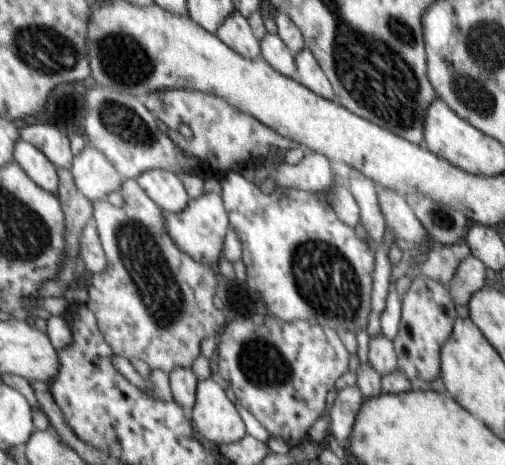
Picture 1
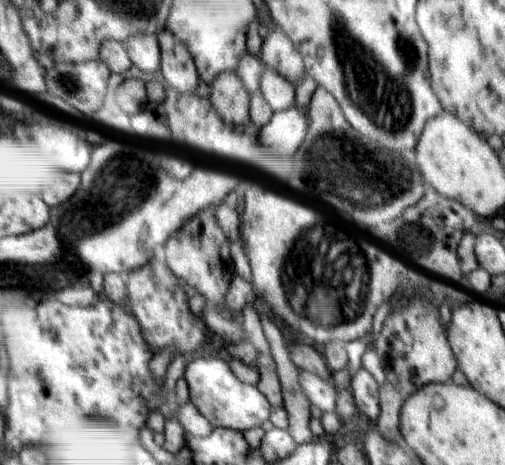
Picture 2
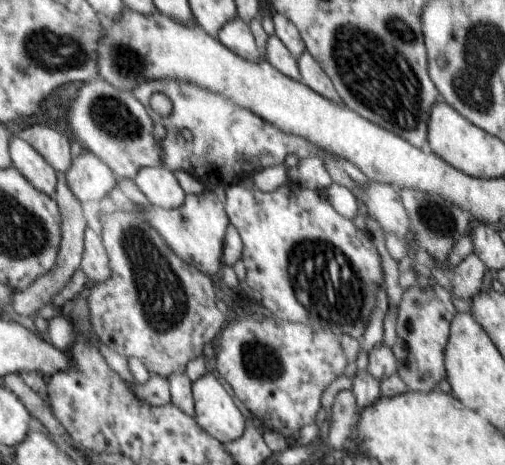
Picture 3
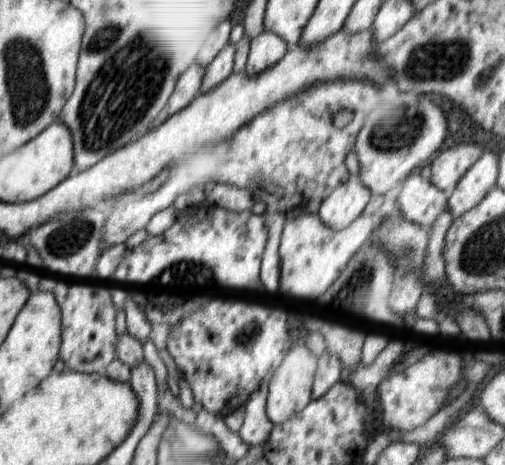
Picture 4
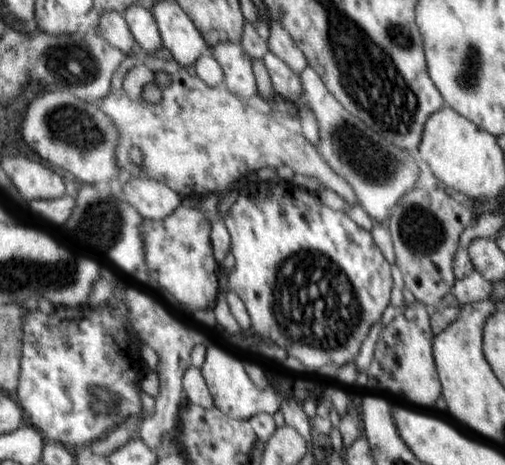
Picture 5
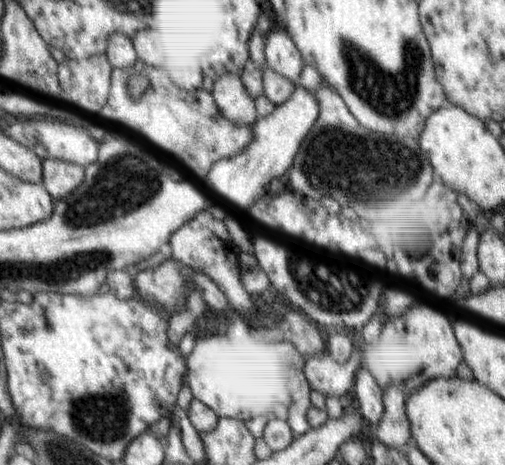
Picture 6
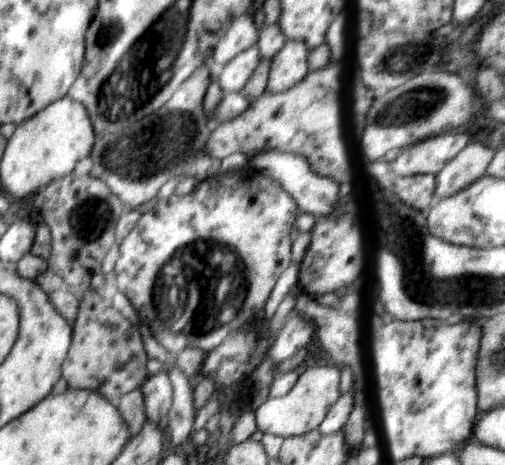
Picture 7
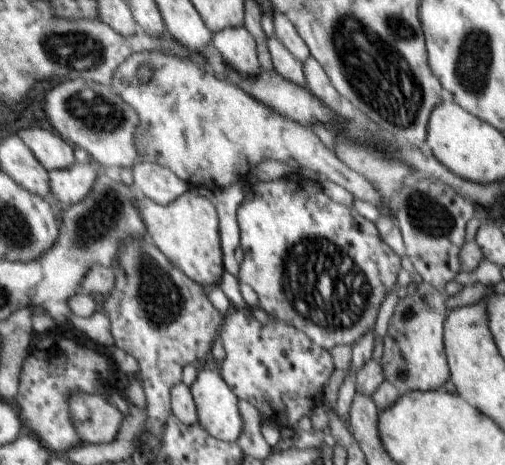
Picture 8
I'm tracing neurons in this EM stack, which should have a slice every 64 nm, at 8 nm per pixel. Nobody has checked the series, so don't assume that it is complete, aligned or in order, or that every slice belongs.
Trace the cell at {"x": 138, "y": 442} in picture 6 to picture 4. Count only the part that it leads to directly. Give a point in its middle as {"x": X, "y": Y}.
{"x": 396, "y": 457}

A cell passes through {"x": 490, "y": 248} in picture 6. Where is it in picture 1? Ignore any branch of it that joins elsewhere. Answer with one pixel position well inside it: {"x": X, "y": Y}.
{"x": 484, "y": 243}

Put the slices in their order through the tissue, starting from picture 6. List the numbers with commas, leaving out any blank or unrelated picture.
6, 2, 7, 5, 8, 4, 3, 1

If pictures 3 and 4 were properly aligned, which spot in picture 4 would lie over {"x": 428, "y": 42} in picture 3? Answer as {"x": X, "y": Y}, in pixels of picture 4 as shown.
{"x": 74, "y": 56}

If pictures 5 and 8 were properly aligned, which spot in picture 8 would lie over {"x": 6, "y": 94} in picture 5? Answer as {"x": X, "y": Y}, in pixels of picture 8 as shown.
{"x": 15, "y": 78}

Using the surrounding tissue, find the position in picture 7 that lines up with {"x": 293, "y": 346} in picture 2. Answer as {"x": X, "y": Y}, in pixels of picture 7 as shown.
{"x": 236, "y": 356}

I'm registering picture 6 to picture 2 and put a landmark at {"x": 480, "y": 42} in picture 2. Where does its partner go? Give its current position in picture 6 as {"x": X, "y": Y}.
{"x": 481, "y": 40}

